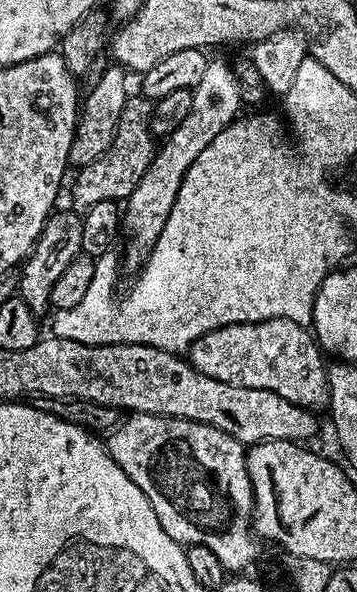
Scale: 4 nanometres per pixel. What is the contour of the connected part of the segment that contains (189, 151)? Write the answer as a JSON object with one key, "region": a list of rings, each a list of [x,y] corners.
{"region":[[[213,57],[206,64],[206,73],[202,81],[192,90],[190,113],[182,119],[182,124],[174,128],[174,132],[159,143],[156,154],[152,158],[150,168],[146,168],[146,176],[138,180],[138,188],[130,192],[130,196],[122,206],[122,230],[128,234],[128,243],[124,246],[122,262],[139,271],[150,256],[154,244],[158,244],[158,236],[162,236],[162,228],[166,228],[166,220],[170,216],[170,208],[174,208],[174,200],[178,200],[178,188],[182,188],[182,180],[186,172],[190,172],[190,164],[202,156],[202,148],[218,136],[231,122],[237,121],[242,110],[240,101],[240,79],[237,78],[233,63],[223,62]]]}

